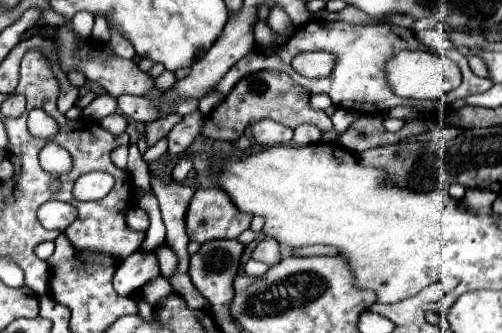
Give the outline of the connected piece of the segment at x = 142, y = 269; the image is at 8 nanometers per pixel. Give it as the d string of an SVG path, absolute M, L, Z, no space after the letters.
M136 251L128 259L120 262L114 274L114 289L120 295L136 295L150 279L158 277L156 255L146 255Z

